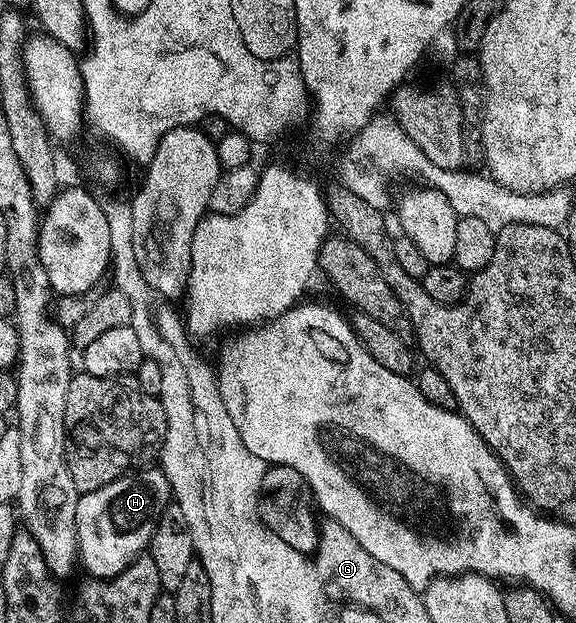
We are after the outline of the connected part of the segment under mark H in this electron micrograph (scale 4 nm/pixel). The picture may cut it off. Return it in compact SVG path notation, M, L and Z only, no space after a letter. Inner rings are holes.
M139 468L105 484L105 488L80 493L75 527L82 569L84 566L95 580L118 576L150 547L159 517L172 498L169 480L159 468Z

